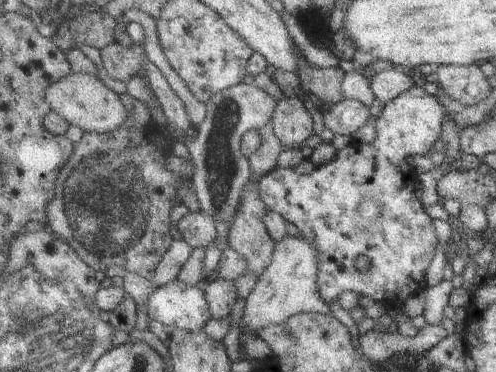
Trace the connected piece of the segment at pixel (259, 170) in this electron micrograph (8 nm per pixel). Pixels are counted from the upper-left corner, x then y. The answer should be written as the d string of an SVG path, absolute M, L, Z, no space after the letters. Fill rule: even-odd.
M273 121L257 129L263 137L263 146L251 157L255 171L254 180L262 179L266 174L279 167L279 159L286 149L285 143L275 132Z

